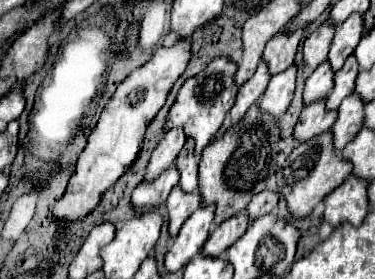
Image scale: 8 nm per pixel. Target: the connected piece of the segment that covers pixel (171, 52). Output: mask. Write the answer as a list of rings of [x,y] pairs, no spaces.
[[[179,40],[179,44],[173,44],[171,48],[159,48],[145,66],[131,72],[117,86],[117,92],[101,112],[97,126],[87,138],[89,144],[77,160],[75,174],[69,178],[63,198],[53,208],[53,214],[59,222],[75,222],[89,216],[89,212],[99,204],[103,192],[111,188],[115,180],[119,180],[119,176],[127,172],[127,168],[131,168],[137,158],[137,152],[141,150],[147,126],[163,108],[169,90],[173,88],[175,80],[185,72],[189,58],[191,40]]]

